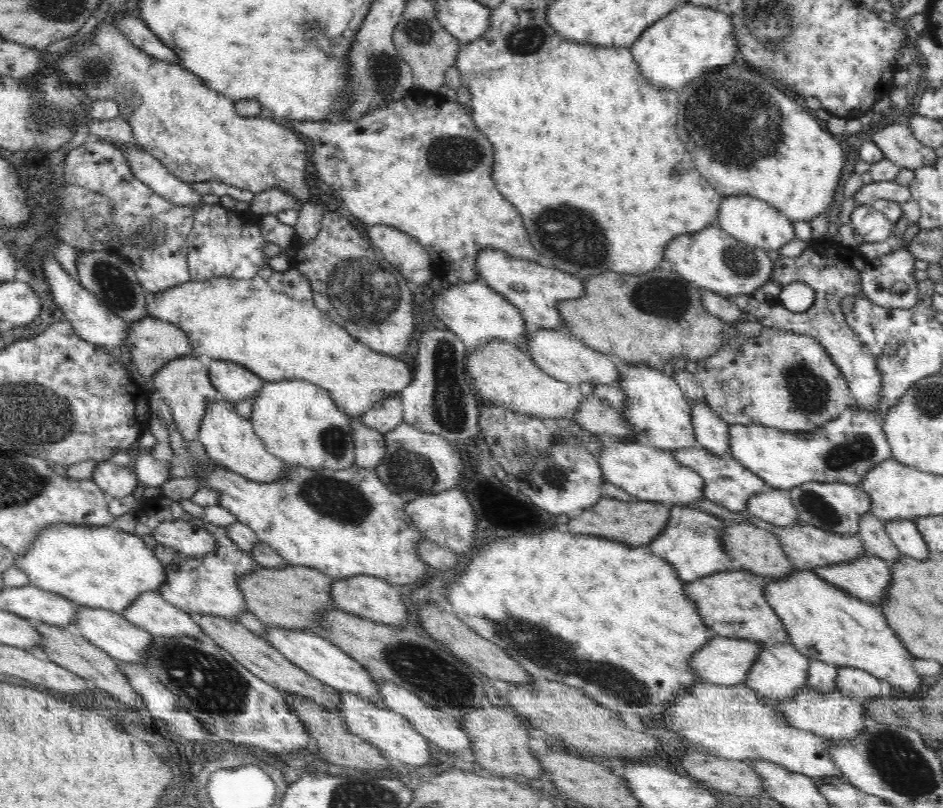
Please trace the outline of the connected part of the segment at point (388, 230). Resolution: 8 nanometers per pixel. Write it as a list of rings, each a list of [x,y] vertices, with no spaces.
[[[388,225],[363,226],[363,231],[410,284],[426,284],[434,274],[426,249],[409,234]]]

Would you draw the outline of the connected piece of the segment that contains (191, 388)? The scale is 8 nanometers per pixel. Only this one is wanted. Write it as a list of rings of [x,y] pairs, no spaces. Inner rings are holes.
[[[184,356],[167,362],[153,378],[153,386],[171,408],[176,428],[186,440],[197,438],[200,424],[208,406],[222,400],[208,374],[208,360],[201,357]]]

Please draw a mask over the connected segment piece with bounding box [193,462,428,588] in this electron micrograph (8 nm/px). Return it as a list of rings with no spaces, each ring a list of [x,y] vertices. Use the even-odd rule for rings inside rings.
[[[210,462],[210,468],[202,474],[195,474],[200,487],[210,487],[220,491],[218,505],[236,515],[236,520],[248,525],[260,537],[261,542],[276,550],[290,565],[307,566],[330,576],[334,580],[352,576],[368,575],[388,581],[398,588],[422,580],[427,574],[428,564],[418,557],[416,547],[424,540],[424,535],[412,524],[412,519],[404,511],[407,500],[393,493],[375,469],[350,466],[346,470],[327,468],[302,468],[286,465],[288,476],[274,482],[248,480],[227,468],[220,468]]]

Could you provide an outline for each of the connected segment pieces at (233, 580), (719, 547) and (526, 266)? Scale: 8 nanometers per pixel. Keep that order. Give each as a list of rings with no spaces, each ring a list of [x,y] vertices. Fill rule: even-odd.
[[[200,521],[200,527],[208,529],[216,537],[216,543],[218,543],[216,550],[212,550],[204,557],[184,557],[179,554],[178,550],[159,543],[153,549],[155,556],[162,561],[167,571],[166,582],[160,586],[158,592],[164,600],[193,616],[210,614],[237,620],[242,612],[248,612],[244,595],[238,590],[238,582],[242,576],[256,573],[259,564],[249,552],[238,549],[236,543],[228,538],[225,526]],[[172,561],[178,562],[177,568],[170,566]]]
[[[673,505],[670,507],[670,520],[666,528],[652,539],[648,546],[651,554],[676,567],[679,578],[685,583],[694,582],[715,573],[733,570],[732,558],[723,548],[722,537],[720,537],[720,530],[726,526],[722,519],[695,506]]]
[[[493,248],[480,250],[476,254],[476,269],[480,278],[490,288],[500,293],[506,301],[511,302],[520,310],[528,332],[540,329],[564,331],[564,321],[562,321],[562,315],[558,313],[556,304],[584,296],[584,283],[578,280],[576,275],[556,270],[554,267],[546,268],[544,262],[535,263],[512,257],[502,250]]]

